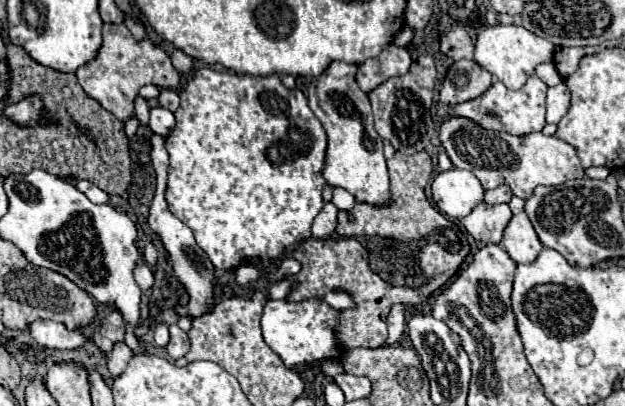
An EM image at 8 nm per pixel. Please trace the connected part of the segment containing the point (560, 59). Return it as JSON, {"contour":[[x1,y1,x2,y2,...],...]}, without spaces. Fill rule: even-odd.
{"contour":[[600,45,600,47,570,47,570,49,560,49,556,51,554,55,554,63,556,63,556,69,562,77,566,75,572,75,578,67,578,61,584,57,584,55,590,55,590,53,596,53,596,51,602,51,606,49,608,45]]}

